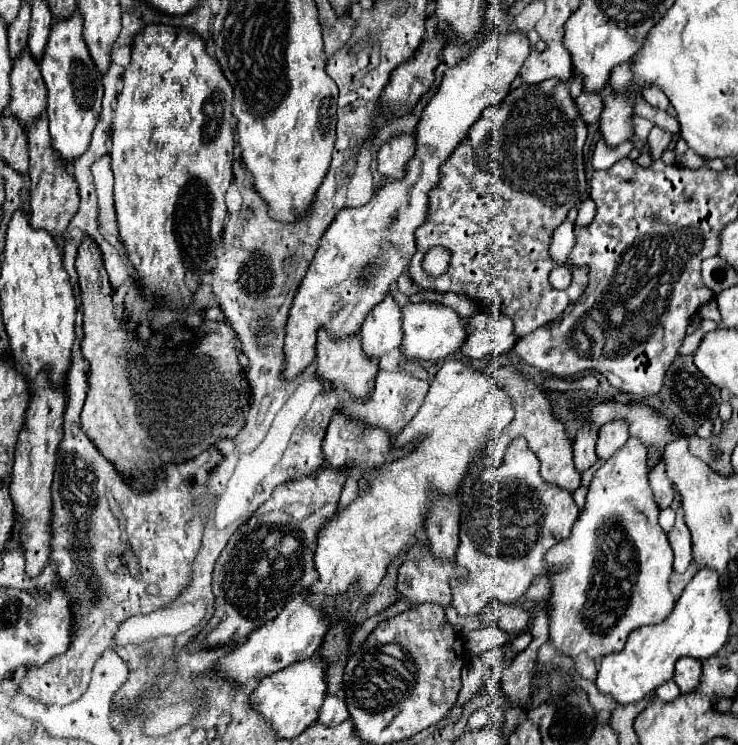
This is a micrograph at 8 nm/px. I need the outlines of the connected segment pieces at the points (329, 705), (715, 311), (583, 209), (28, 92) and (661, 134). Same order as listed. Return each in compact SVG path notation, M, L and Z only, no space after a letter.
M326 696L320 712L318 712L318 724L324 726L338 726L340 722L344 722L348 718L348 710L346 710L346 702L340 700L338 696Z
M714 298L699 310L698 315L702 320L711 319L717 323L721 320L720 312Z
M586 198L580 208L578 208L578 218L576 218L576 228L582 228L582 226L588 226L592 220L594 220L594 214L596 214L596 206L590 198Z
M22 50L14 58L14 68L10 74L12 82L12 100L10 112L24 124L38 118L46 110L46 84L40 74L38 62L30 56L28 50Z
M656 126L652 128L652 132L648 136L648 146L650 146L650 152L654 158L660 158L662 150L668 148L672 142L674 142L674 134L664 132L662 128L656 128Z

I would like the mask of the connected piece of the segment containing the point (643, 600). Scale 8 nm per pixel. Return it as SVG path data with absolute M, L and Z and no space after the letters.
M628 438L628 442L624 444L624 448L620 448L602 468L596 470L594 478L592 478L592 484L588 488L588 494L586 494L586 508L584 512L580 514L580 520L576 522L574 530L572 530L572 536L562 540L560 544L552 546L546 556L544 556L544 562L548 566L558 566L558 572L548 572L548 580L552 584L552 592L550 592L550 610L548 610L548 644L556 650L560 650L564 656L570 656L570 658L578 658L578 656L586 656L590 660L598 660L606 654L614 654L614 652L620 652L626 644L626 638L632 630L640 628L640 626L654 626L654 624L660 624L664 618L668 618L668 614L672 612L674 608L674 602L676 598L672 596L672 592L668 590L668 580L670 580L670 574L672 574L672 548L666 540L666 532L658 526L658 506L654 502L654 496L650 492L650 486L648 486L648 468L646 468L646 460L648 460L648 452L644 448L644 444L636 438Z

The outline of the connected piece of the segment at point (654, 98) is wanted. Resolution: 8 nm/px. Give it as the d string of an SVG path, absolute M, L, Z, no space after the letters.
M648 88L648 90L644 92L644 98L646 98L646 102L648 102L648 104L652 104L654 108L660 108L662 112L666 112L666 110L670 108L668 98L666 98L660 90L656 90L656 88Z

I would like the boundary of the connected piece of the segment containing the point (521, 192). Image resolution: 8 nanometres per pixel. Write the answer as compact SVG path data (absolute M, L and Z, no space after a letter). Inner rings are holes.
M556 78L520 86L512 90L502 104L486 108L464 142L442 166L440 184L430 194L428 218L424 226L416 230L416 254L408 268L416 286L422 290L462 294L482 310L508 316L514 322L514 334L518 338L556 320L568 304L580 298L588 284L588 272L576 266L568 266L572 272L568 288L556 290L548 282L550 272L558 266L550 254L552 234L588 188L582 166L586 136L586 124L576 112L574 100L568 94L568 84ZM432 246L444 246L452 252L450 268L440 278L426 278L426 272L422 270L422 258Z

